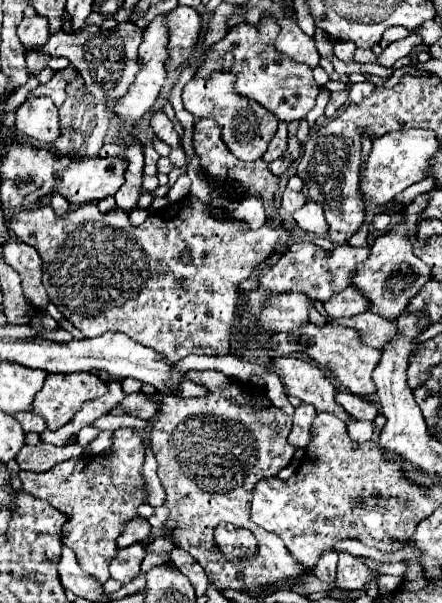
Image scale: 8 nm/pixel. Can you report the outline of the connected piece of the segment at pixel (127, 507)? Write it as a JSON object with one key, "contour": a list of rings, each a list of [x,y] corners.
{"contour":[[[117,429],[117,431],[113,431],[113,447],[111,447],[111,455],[107,455],[107,457],[81,455],[77,459],[61,461],[43,473],[19,471],[19,475],[17,475],[21,479],[23,491],[29,491],[31,495],[45,499],[51,507],[55,507],[59,513],[63,513],[67,517],[67,521],[63,523],[63,539],[61,539],[63,545],[71,547],[75,551],[79,565],[83,569],[89,569],[89,573],[95,579],[101,579],[101,583],[105,583],[111,577],[109,565],[117,555],[115,539],[117,539],[117,535],[121,535],[121,527],[125,527],[125,523],[129,519],[137,517],[137,507],[145,499],[145,493],[141,491],[141,487],[143,487],[143,481],[141,481],[143,459],[145,459],[145,445],[143,445],[141,435],[135,433],[133,429]]]}

